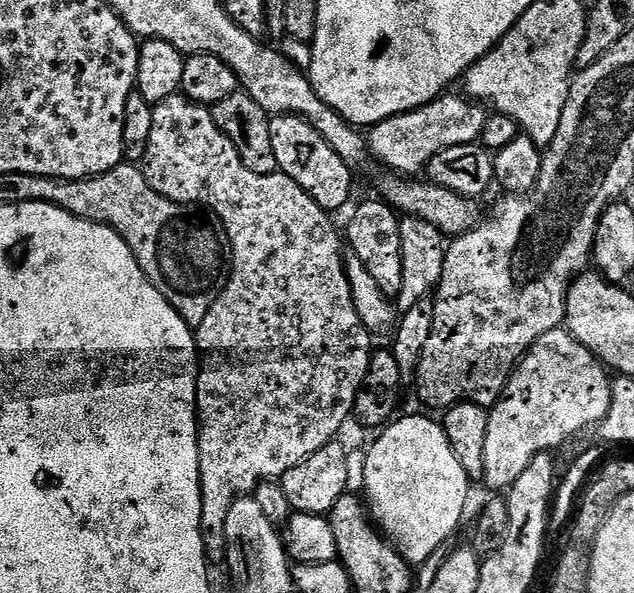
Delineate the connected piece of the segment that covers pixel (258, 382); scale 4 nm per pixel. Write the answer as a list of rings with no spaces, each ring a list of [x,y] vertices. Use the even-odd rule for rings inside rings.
[[[175,93],[153,106],[153,132],[149,132],[147,155],[141,163],[143,175],[148,184],[163,198],[180,202],[182,206],[198,206],[216,214],[223,221],[227,235],[231,241],[231,275],[223,291],[217,296],[213,308],[209,308],[209,316],[201,320],[194,331],[195,345],[199,355],[199,379],[197,380],[197,413],[199,415],[199,483],[201,484],[201,540],[205,544],[207,561],[212,567],[222,567],[227,560],[227,541],[225,540],[225,516],[229,516],[229,508],[237,496],[254,495],[259,483],[264,480],[279,480],[291,468],[311,459],[315,452],[320,452],[330,442],[340,437],[339,429],[352,417],[355,408],[355,397],[365,380],[365,372],[371,363],[373,353],[372,335],[361,324],[361,316],[357,316],[357,308],[353,308],[353,296],[347,287],[347,277],[343,275],[344,251],[341,246],[341,234],[335,231],[330,222],[328,211],[322,210],[318,204],[295,183],[288,174],[258,174],[249,172],[245,164],[241,164],[241,156],[237,156],[237,148],[233,148],[233,140],[217,128],[210,109],[199,106]]]

